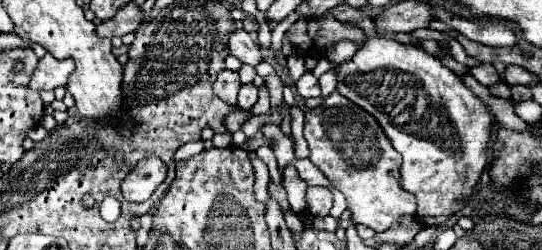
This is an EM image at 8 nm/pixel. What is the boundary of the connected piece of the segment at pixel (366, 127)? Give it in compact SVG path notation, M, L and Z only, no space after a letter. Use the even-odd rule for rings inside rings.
M332 92L322 100L320 106L306 110L304 138L310 148L308 158L324 172L324 176L334 184L334 188L338 188L346 196L348 208L352 210L350 224L362 224L376 232L386 232L388 228L392 228L394 222L400 220L400 216L416 212L416 198L400 188L398 180L400 154L392 148L390 140L386 140L384 132L380 132L380 126L376 124L374 116L348 102L340 92Z

